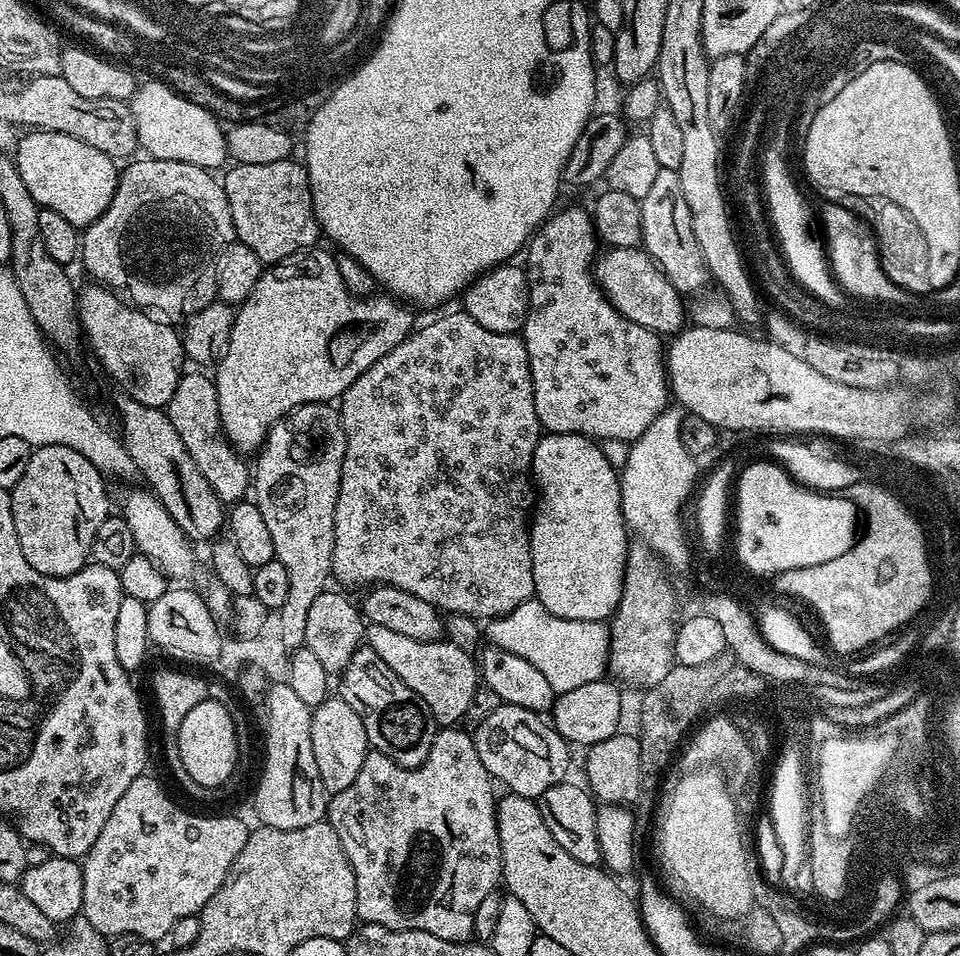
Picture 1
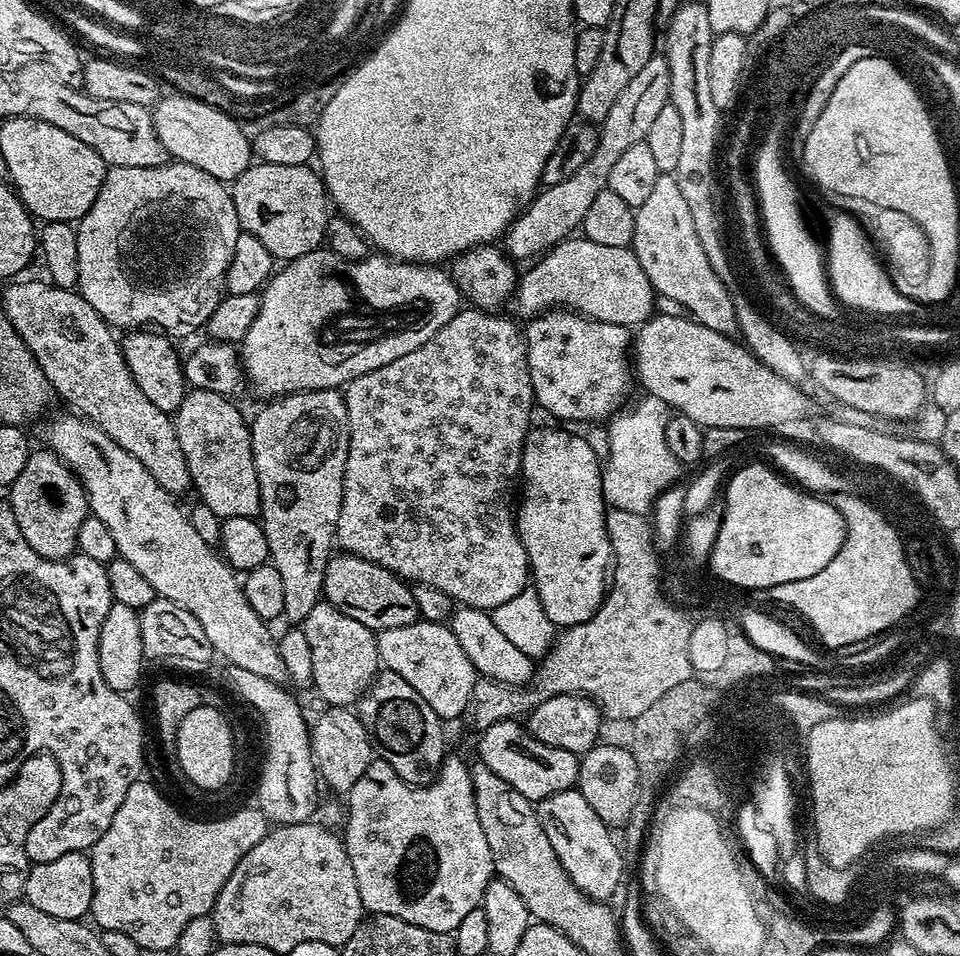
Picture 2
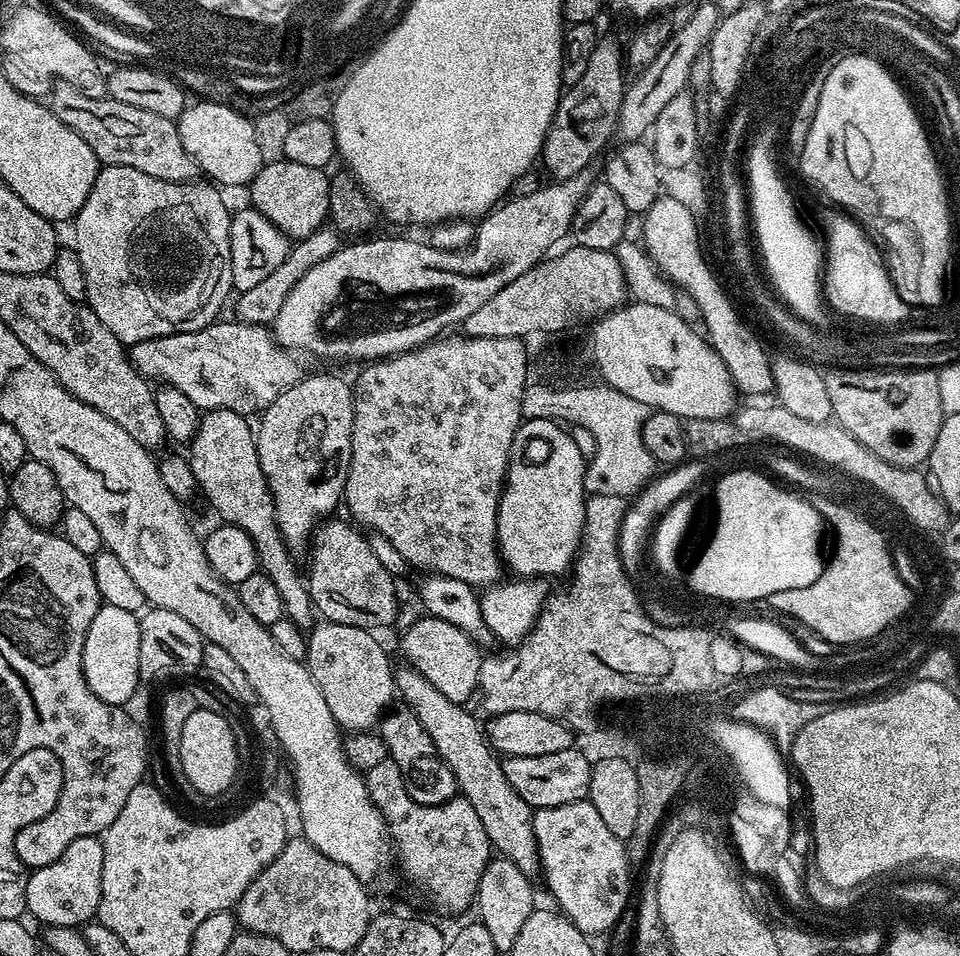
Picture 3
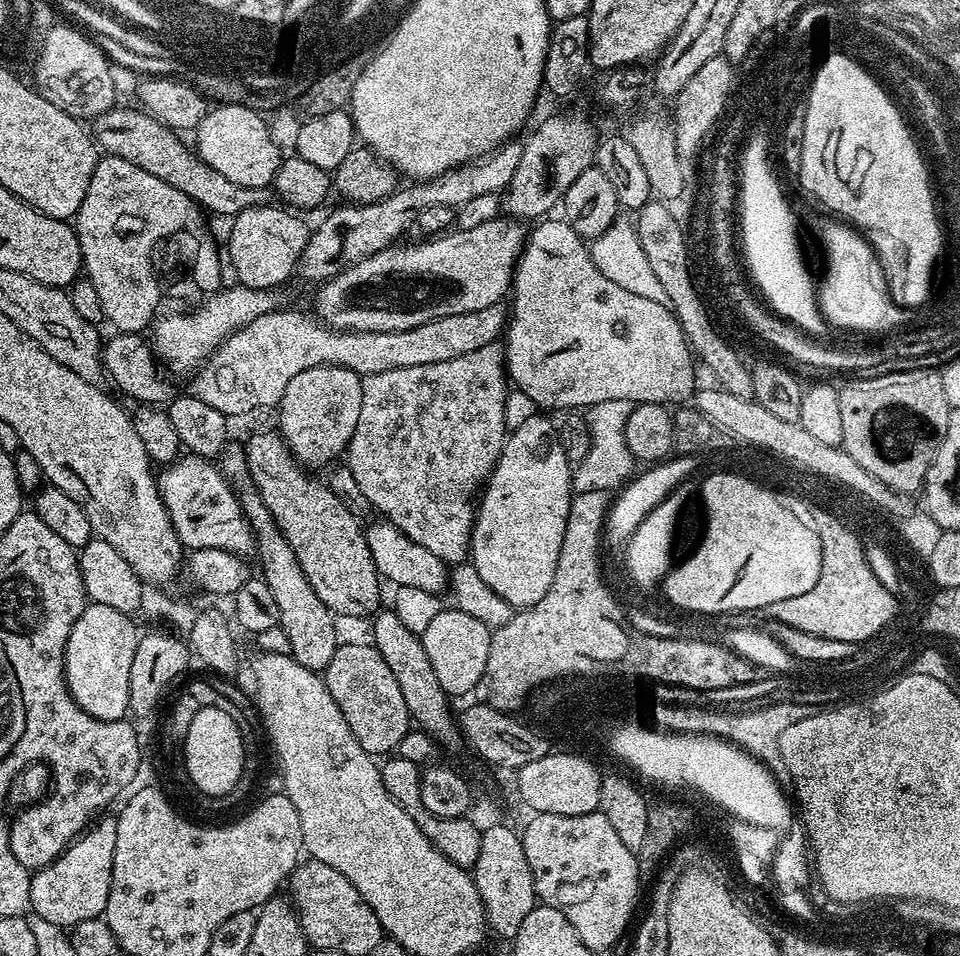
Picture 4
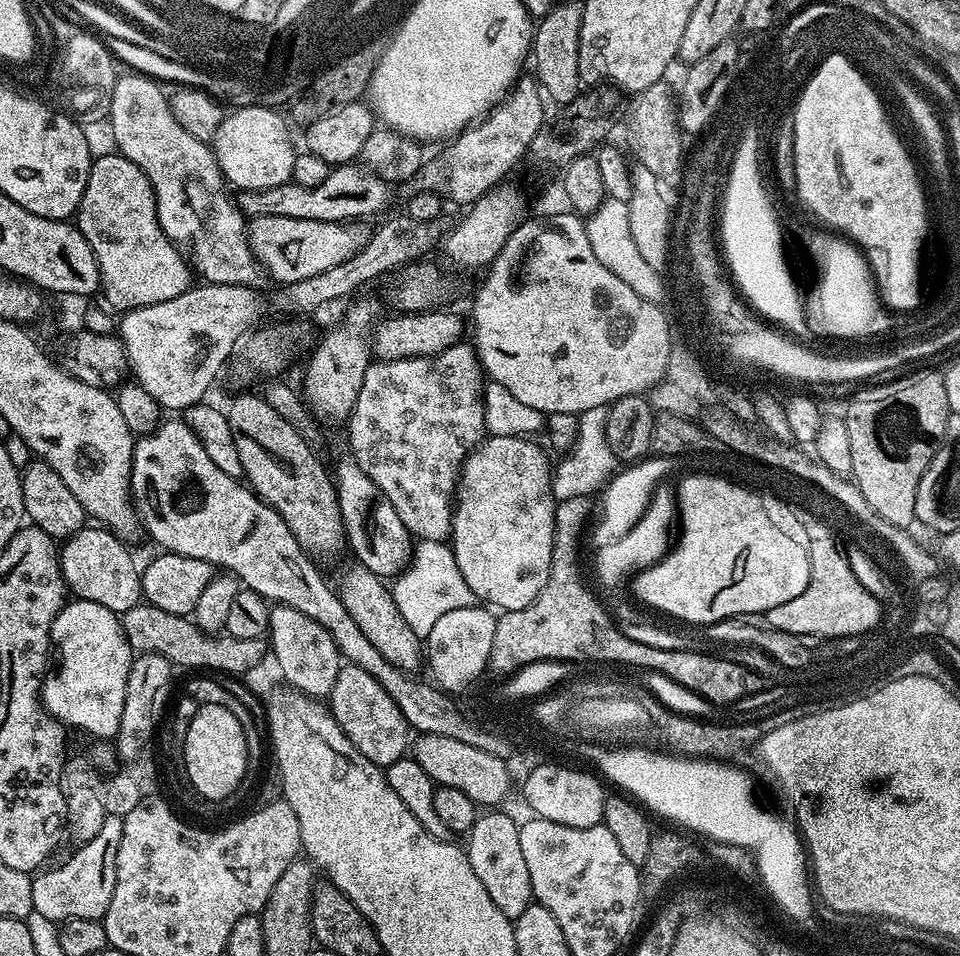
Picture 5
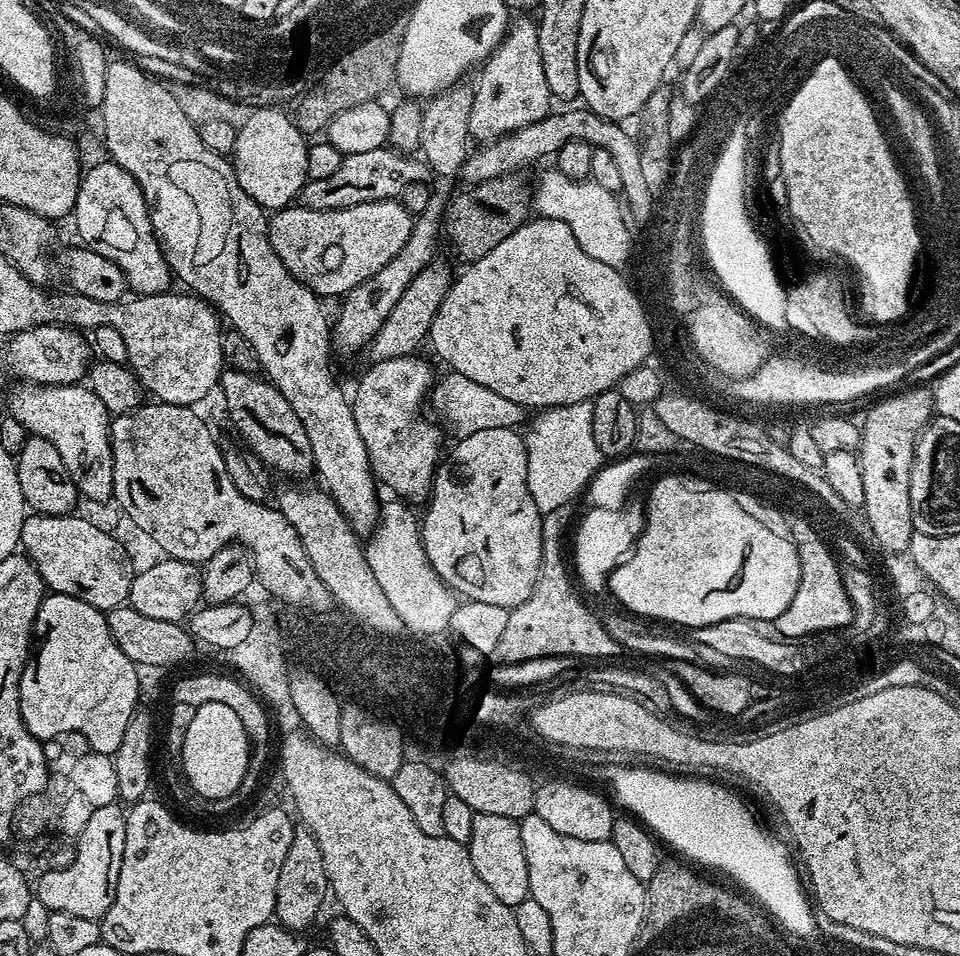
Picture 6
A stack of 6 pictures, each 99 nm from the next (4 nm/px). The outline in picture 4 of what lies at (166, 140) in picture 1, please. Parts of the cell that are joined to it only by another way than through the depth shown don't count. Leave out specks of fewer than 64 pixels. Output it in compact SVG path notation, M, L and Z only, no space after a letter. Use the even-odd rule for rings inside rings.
M237 104L213 107L194 129L195 151L200 159L218 170L218 174L230 178L230 182L238 182L238 186L269 187L275 181L276 171L280 168L282 153L272 141L272 132L264 120L267 119L251 107Z

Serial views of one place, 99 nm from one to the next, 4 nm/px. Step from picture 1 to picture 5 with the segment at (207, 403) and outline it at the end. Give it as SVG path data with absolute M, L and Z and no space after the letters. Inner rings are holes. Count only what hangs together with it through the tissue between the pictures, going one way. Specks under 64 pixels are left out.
M284 604L275 605L268 614L267 643L270 656L277 660L283 683L303 696L326 698L342 667L342 657L334 638L314 618L306 618L298 610Z

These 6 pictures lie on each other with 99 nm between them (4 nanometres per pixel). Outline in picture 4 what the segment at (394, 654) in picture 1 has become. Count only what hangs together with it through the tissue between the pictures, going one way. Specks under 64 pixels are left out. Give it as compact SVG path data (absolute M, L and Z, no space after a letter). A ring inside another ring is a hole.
M455 606L445 607L430 618L430 626L422 633L426 658L430 658L430 666L434 666L434 674L438 674L438 682L449 697L475 693L482 670L486 670L486 658L490 658L492 633L493 629L478 622L478 618Z

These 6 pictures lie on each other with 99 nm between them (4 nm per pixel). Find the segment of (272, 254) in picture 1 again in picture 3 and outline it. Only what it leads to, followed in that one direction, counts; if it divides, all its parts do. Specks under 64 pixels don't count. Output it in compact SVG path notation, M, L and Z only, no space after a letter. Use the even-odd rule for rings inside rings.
M277 158L273 164L268 162L260 167L258 174L252 179L250 185L250 191L252 191L251 207L257 208L263 216L270 218L270 222L274 222L274 226L278 226L280 233L287 236L289 241L301 240L310 234L314 234L314 230L325 227L328 220L329 179L329 173L325 169L302 166L302 162Z

